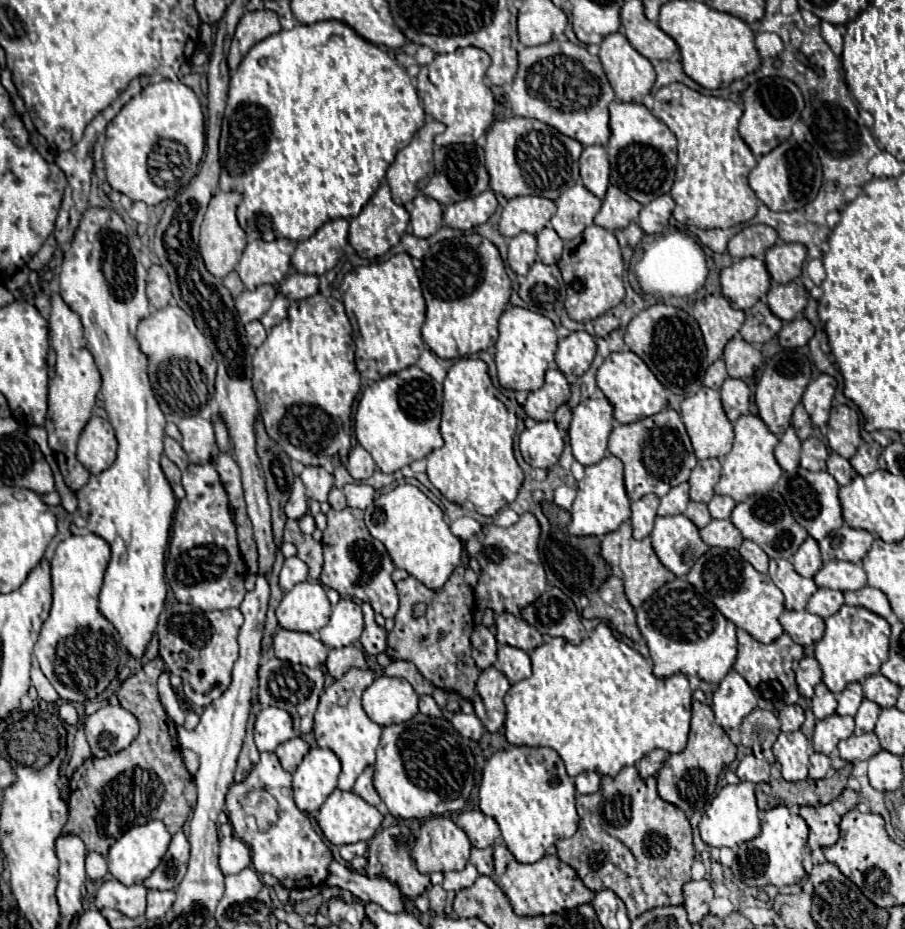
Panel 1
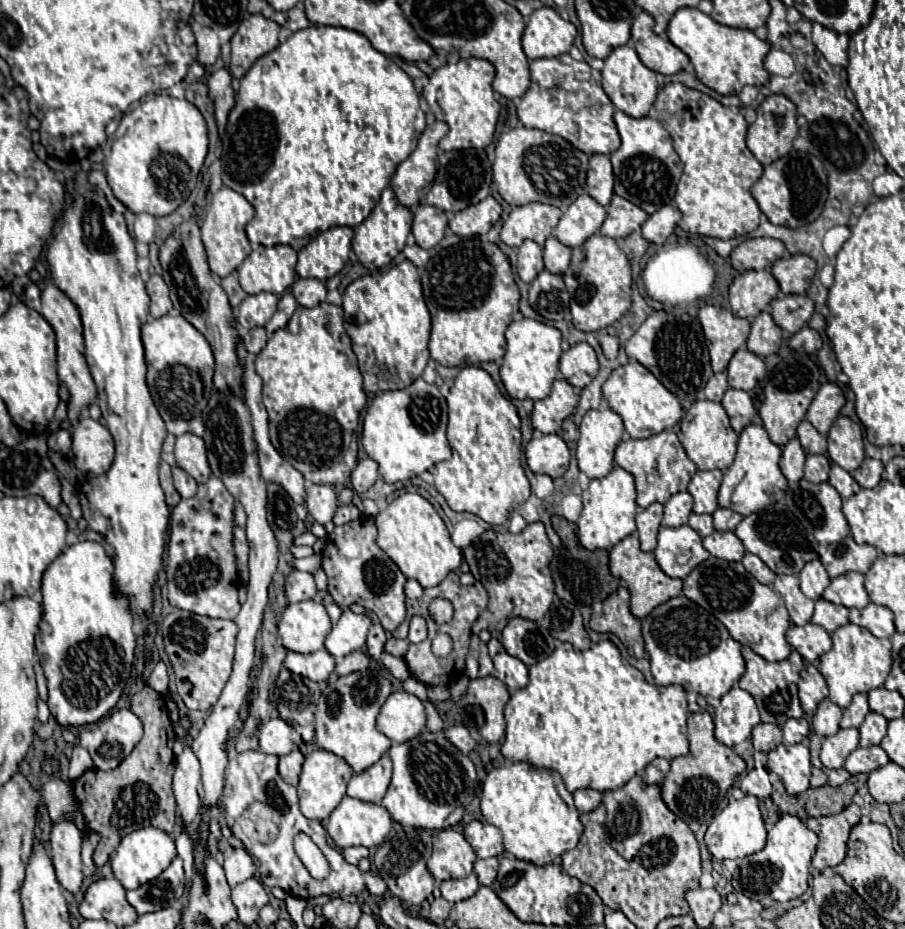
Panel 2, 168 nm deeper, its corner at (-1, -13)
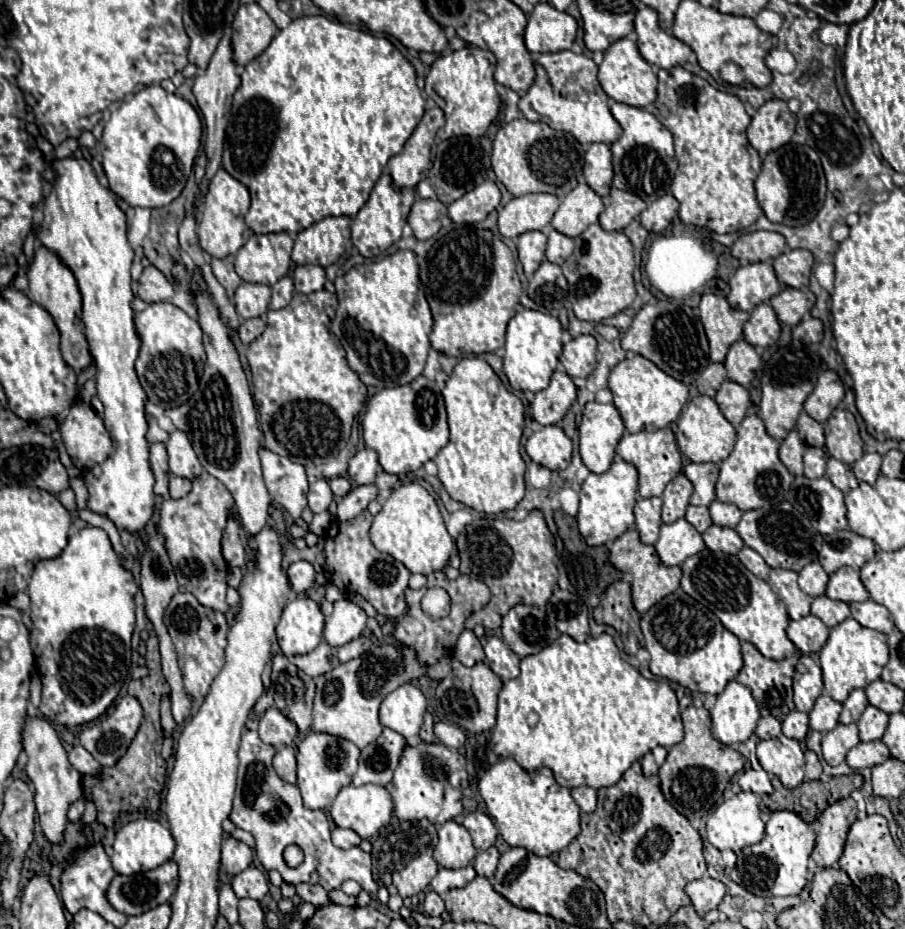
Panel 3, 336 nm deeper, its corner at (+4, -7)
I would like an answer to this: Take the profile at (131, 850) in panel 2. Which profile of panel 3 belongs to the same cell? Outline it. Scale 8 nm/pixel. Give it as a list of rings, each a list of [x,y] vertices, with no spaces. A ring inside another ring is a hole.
[[[142,815],[117,830],[117,836],[113,842],[111,864],[117,874],[131,876],[131,874],[147,872],[147,870],[153,870],[153,868],[165,864],[167,860],[171,860],[173,850],[175,850],[175,840],[173,840],[171,832],[158,820],[148,819]]]

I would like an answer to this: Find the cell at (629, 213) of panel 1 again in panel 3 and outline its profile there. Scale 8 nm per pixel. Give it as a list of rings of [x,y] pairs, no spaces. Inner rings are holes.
[[[611,188],[611,196],[609,196],[609,204],[605,206],[605,210],[599,216],[599,224],[603,230],[609,232],[621,232],[631,220],[635,220],[643,210],[647,208],[647,204],[631,194],[631,192],[623,192],[617,188]]]

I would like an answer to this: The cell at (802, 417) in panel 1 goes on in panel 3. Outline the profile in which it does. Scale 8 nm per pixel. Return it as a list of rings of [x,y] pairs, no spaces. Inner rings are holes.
[[[801,412],[799,420],[797,420],[797,432],[807,446],[817,446],[817,448],[825,446],[823,426],[819,422],[815,422],[811,416],[807,416],[805,412]]]

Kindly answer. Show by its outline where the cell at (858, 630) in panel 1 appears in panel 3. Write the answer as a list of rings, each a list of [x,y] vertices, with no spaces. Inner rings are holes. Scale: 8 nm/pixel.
[[[847,618],[841,624],[837,624],[823,650],[819,652],[819,662],[823,670],[825,690],[833,700],[843,702],[851,690],[865,688],[869,682],[877,680],[881,676],[883,666],[889,660],[889,648],[887,648],[887,636],[869,628],[863,628],[857,620]]]

